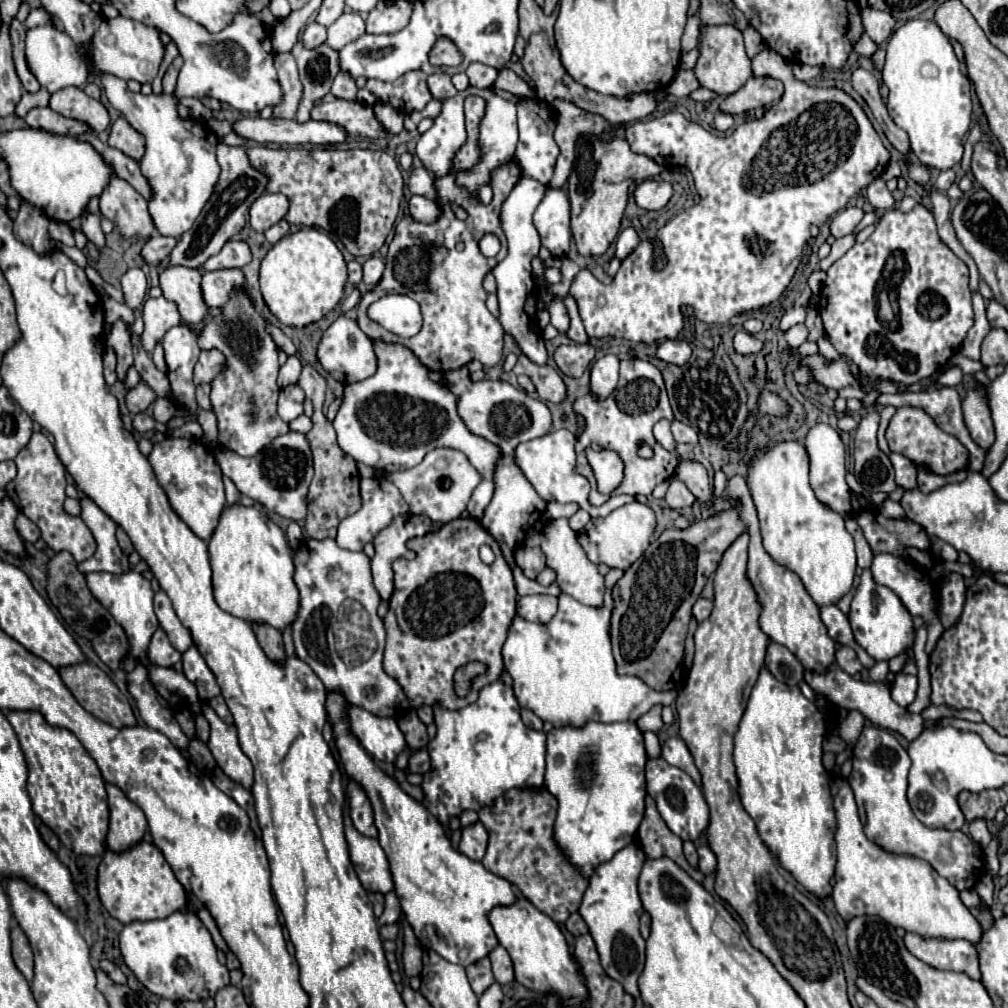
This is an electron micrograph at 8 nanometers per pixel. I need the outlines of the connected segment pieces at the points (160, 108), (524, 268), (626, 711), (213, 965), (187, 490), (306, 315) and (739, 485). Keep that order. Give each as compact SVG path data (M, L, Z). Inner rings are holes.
M97 72L105 96L109 102L125 116L125 120L145 136L147 148L145 156L141 158L141 172L147 176L153 198L149 200L149 214L155 222L155 228L163 236L179 238L185 234L199 212L203 210L205 202L213 194L213 186L219 178L219 164L215 158L217 136L205 128L201 122L193 118L181 118L177 112L177 96L173 94L141 94L131 92L125 80L117 76Z
M521 178L519 184L515 184L515 188L511 190L511 194L505 198L505 202L501 204L499 222L507 236L509 254L505 256L505 260L501 260L493 268L493 276L497 280L499 310L501 310L499 322L503 324L503 330L517 340L521 352L535 364L547 362L547 350L545 350L543 338L535 328L537 296L535 296L535 288L533 288L535 284L533 284L533 272L531 272L531 260L537 256L537 252L541 248L537 228L533 226L533 212L541 204L543 196L545 196L543 184L539 184L537 180L531 180L531 178Z
M607 590L599 608L579 604L575 598L561 594L559 610L547 626L515 616L503 646L503 660L505 670L513 678L515 698L521 708L533 710L543 722L551 722L555 728L581 728L589 720L605 724L637 722L651 706L670 706L675 702L680 687L655 692L637 676L619 676L615 672L609 640L611 608L613 598Z
M175 912L163 920L131 922L121 930L119 944L123 960L137 980L161 998L173 1002L213 998L217 990L229 984L229 970L219 964L209 930L193 912Z
M165 438L153 446L149 462L157 476L159 486L165 490L175 514L201 538L209 540L219 524L221 512L225 508L225 488L223 474L217 466L211 450L201 440L185 438Z
M303 226L283 236L261 262L261 294L271 314L285 326L303 328L321 320L343 298L347 268L343 254L325 230Z
M733 476L727 482L727 492L725 492L731 502L741 502L741 518L747 524L747 532L751 536L749 542L749 564L747 564L747 576L753 582L753 588L759 596L759 602L763 606L759 624L763 632L777 644L787 646L797 660L803 664L803 668L815 668L815 672L823 672L827 664L835 662L835 642L827 634L825 624L819 618L819 606L811 600L807 594L803 582L799 580L797 574L789 572L785 566L779 566L763 548L761 544L761 534L759 534L759 520L755 512L755 504L751 500L747 482L741 476Z

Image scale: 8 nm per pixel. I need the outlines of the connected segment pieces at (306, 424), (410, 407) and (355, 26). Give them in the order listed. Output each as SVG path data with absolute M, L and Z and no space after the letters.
M304 414L289 423L291 431L300 432L306 434L312 428L311 419Z
M375 342L375 354L377 354L377 360L379 360L377 372L363 382L355 382L355 384L345 386L343 404L341 404L341 408L339 408L339 412L333 420L333 428L337 432L339 448L345 454L349 454L353 460L363 462L363 464L367 464L375 470L383 470L383 472L399 472L399 470L413 468L423 460L423 456L427 452L431 452L433 448L439 448L439 446L461 450L469 458L469 462L479 470L479 474L483 476L481 484L473 490L473 496L469 500L467 510L473 518L483 516L483 508L493 498L493 472L495 472L497 460L501 456L499 446L491 444L489 440L483 440L481 436L475 436L473 432L467 430L467 426L463 424L463 420L457 412L455 394L447 386L431 382L429 374L427 374L429 370L415 358L415 354L411 350L407 350L401 344Z
M347 10L347 12L343 12L335 20L335 24L331 24L327 28L327 46L339 50L345 44L357 40L361 34L365 34L365 22L363 22L363 18L359 14L355 14L355 12Z

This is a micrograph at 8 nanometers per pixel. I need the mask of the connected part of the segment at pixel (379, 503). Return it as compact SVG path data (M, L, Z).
M361 478L361 498L361 508L353 516L347 516L337 530L335 540L345 550L363 550L363 546L367 542L373 542L375 534L381 532L387 524L391 524L395 516L403 516L409 512L409 504L403 500L401 492L395 488L395 484L385 478Z

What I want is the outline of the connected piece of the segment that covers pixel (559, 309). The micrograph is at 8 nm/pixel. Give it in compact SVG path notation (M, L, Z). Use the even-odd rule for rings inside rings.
M555 298L547 310L551 314L551 324L559 330L559 334L565 334L569 330L569 314L567 314L563 302L559 298Z

